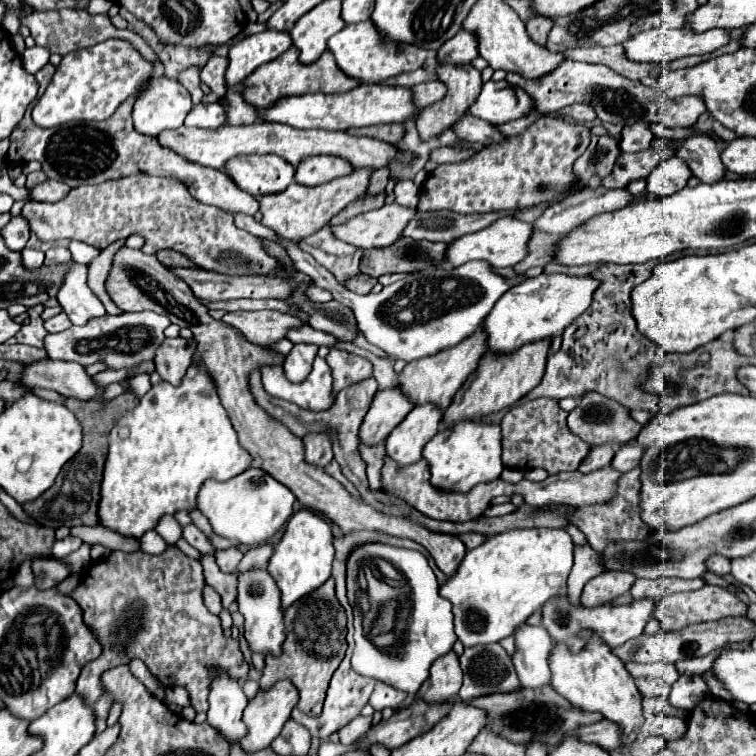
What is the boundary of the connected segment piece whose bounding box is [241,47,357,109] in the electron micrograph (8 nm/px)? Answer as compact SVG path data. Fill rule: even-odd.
M291 47L285 55L279 55L275 61L269 61L261 67L257 67L245 81L245 91L241 93L243 101L255 109L267 109L271 105L275 105L279 99L283 97L293 97L293 95L307 95L307 93L347 93L351 89L357 87L357 83L353 83L353 79L345 77L345 73L341 73L341 69L337 67L333 55L327 51L317 63L305 67L299 61L299 53L297 47Z

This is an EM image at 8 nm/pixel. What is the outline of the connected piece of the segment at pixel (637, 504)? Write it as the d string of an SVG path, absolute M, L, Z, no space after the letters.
M635 467L633 471L625 473L625 479L621 479L621 495L613 499L613 503L605 503L601 507L581 507L573 513L573 523L585 533L589 545L595 551L603 551L607 543L617 541L645 541L649 539L649 525L641 519L641 467Z

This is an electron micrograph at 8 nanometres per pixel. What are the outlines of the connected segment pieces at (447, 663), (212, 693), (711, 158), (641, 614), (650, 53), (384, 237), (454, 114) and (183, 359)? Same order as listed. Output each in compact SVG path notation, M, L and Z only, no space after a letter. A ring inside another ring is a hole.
M455 651L445 653L437 659L429 671L429 677L419 687L415 697L421 697L429 703L437 701L455 701L463 683L463 671L459 667L459 655Z
M209 667L209 673L213 675L211 685L209 685L209 711L207 711L207 723L217 727L221 731L221 735L227 741L239 741L241 737L245 737L245 723L241 721L241 713L245 709L245 705L249 703L249 699L245 697L241 685L237 679L229 677L225 671L221 671L219 667Z
M695 131L693 135L681 139L675 155L681 157L689 165L691 173L705 183L715 183L725 173L725 165L719 157L721 151L715 139L707 133Z
M553 597L549 603L543 605L543 625L549 631L553 641L563 641L567 643L573 651L579 651L583 647L581 639L575 637L577 631L581 629L593 629L597 631L607 645L611 647L619 647L629 639L635 639L643 633L645 625L649 623L649 619L653 617L655 611L655 601L653 599L633 599L629 605L601 605L601 607L573 607L569 605L567 597Z
M681 27L681 29L649 29L643 31L639 35L635 35L633 39L625 41L625 55L629 55L629 59L633 61L645 61L645 63L669 63L675 61L679 57L687 57L687 55L705 55L711 53L723 45L727 45L731 41L729 37L729 29L709 29L705 33L695 33L691 31L691 27Z
M393 203L393 205L383 205L377 211L357 215L349 219L345 225L331 229L345 243L351 243L361 249L387 247L401 237L403 229L415 215L417 215L415 207L401 207Z
M437 65L437 75L443 83L447 83L449 87L449 95L441 101L441 103L433 103L429 107L425 107L421 111L421 115L417 115L417 131L419 131L419 137L423 141L427 139L433 139L437 135L441 135L443 131L451 129L467 111L469 107L477 101L479 93L481 93L481 87L483 87L483 81L481 81L481 71L473 69L471 65L465 65L465 67L439 67Z
M183 337L165 339L165 343L157 349L155 357L155 369L161 375L161 379L177 385L185 375L195 351L197 351L195 339L183 339Z

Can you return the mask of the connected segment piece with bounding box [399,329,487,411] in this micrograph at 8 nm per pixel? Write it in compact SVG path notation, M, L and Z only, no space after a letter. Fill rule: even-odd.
M479 329L477 333L473 333L469 339L461 341L455 347L449 347L445 351L439 351L437 355L423 357L423 359L407 363L405 369L399 373L399 389L401 389L403 395L407 395L407 399L413 405L433 401L433 403L439 403L441 411L445 411L451 405L453 395L465 383L465 379L477 369L477 363L485 355L485 351L487 351L485 333L483 333L483 329Z

